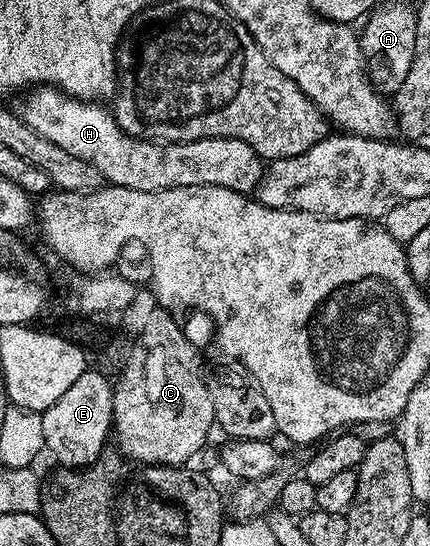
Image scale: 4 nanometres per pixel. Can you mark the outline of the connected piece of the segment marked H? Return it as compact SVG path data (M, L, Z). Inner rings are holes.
M39 89L35 93L21 110L23 123L41 133L45 141L61 145L65 153L73 153L73 157L89 161L89 165L93 165L110 186L160 191L185 185L217 185L251 193L263 182L264 160L245 141L225 137L188 143L134 139L116 125L114 114L98 102L77 99L58 89Z

